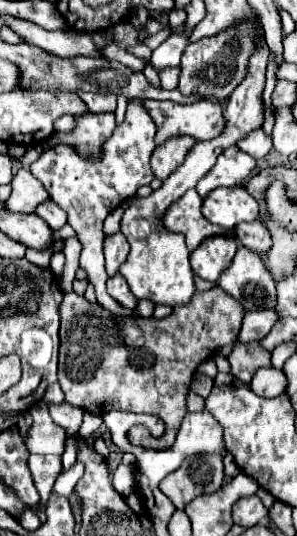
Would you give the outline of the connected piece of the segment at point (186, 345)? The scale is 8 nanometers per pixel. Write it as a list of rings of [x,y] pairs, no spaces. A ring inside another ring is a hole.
[[[218,286],[206,292],[196,290],[192,302],[174,306],[172,314],[162,320],[108,314],[108,310],[104,310],[98,302],[92,304],[84,296],[68,292],[64,294],[64,300],[60,304],[60,360],[58,360],[58,382],[66,394],[66,402],[94,416],[104,416],[110,410],[128,410],[128,412],[144,412],[160,416],[166,424],[166,434],[160,440],[156,440],[158,444],[154,448],[156,450],[168,448],[174,444],[180,422],[188,412],[186,396],[198,364],[214,356],[214,352],[220,350],[224,344],[236,340],[242,318],[244,318],[244,308],[240,306],[240,302],[224,294],[224,290],[220,290]]]

